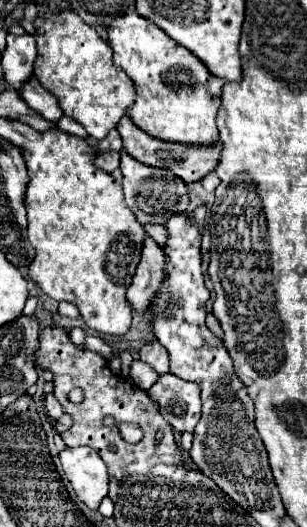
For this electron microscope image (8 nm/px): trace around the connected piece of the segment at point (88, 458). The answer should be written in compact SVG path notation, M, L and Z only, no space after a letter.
M65 447L59 457L77 497L89 509L97 509L101 499L107 495L109 483L103 459L89 447Z

